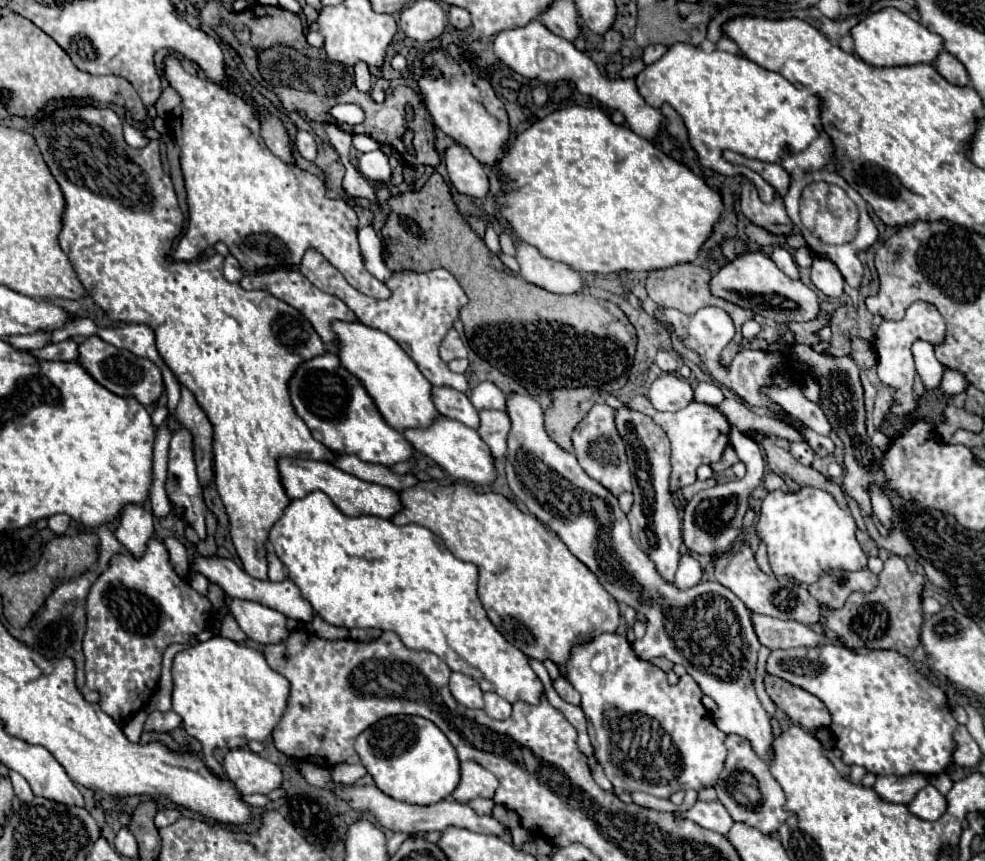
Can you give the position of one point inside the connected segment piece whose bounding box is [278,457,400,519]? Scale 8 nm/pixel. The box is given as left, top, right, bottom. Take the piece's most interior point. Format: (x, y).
(351, 495)

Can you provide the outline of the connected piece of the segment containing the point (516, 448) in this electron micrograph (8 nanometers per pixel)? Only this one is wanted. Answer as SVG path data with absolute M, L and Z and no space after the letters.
M514 391L506 393L506 399L506 413L512 421L508 433L506 477L516 499L560 537L570 553L598 577L600 585L618 603L640 611L648 619L644 639L632 643L636 655L644 661L666 657L672 663L684 665L702 693L716 701L720 709L712 715L716 727L724 733L746 737L758 757L768 761L772 755L770 717L760 705L752 685L760 641L754 633L746 605L716 581L700 581L690 589L678 589L674 583L664 583L652 559L634 543L618 497L596 483L572 453L562 451L548 437L540 403L530 395Z

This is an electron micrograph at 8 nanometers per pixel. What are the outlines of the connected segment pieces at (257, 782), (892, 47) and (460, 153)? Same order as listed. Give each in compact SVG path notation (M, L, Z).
M248 749L228 751L222 765L228 779L244 795L252 795L252 793L266 795L272 789L278 789L282 783L282 771L268 759L262 759L260 755Z
M884 7L880 11L868 13L864 21L852 27L850 31L854 39L854 53L876 67L884 65L916 65L916 63L932 63L936 55L942 51L942 37L922 27L918 21L910 19L902 11L894 7Z
M454 143L446 149L446 169L452 185L460 193L470 197L484 197L488 193L488 175L466 147Z

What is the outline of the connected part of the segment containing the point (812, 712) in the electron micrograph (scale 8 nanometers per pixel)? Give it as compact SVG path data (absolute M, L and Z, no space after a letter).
M772 675L764 677L764 685L766 685L766 693L776 703L776 707L780 707L802 729L812 731L830 725L828 707L824 707L824 703L812 693Z

